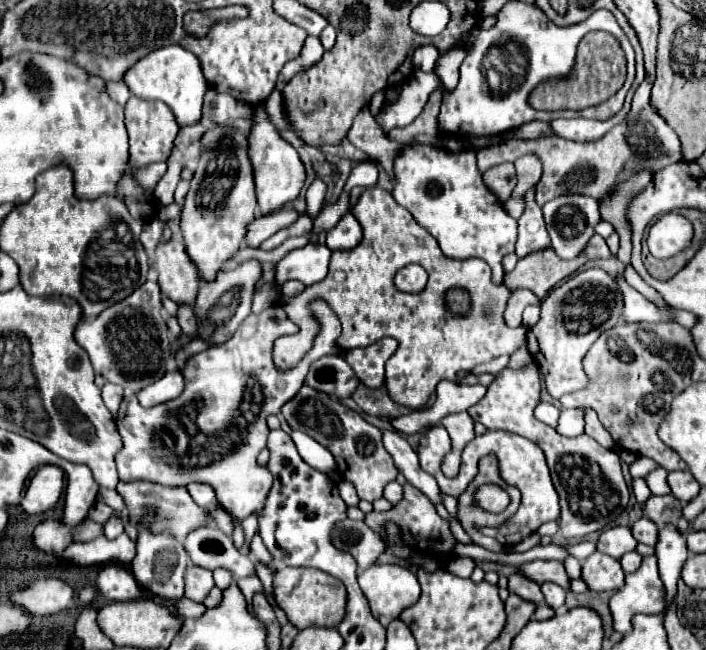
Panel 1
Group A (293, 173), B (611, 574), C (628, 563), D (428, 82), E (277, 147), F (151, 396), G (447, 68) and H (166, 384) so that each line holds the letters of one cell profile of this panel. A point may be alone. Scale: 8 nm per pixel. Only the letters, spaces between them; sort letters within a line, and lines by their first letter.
A E
B
C
D
F H
G

